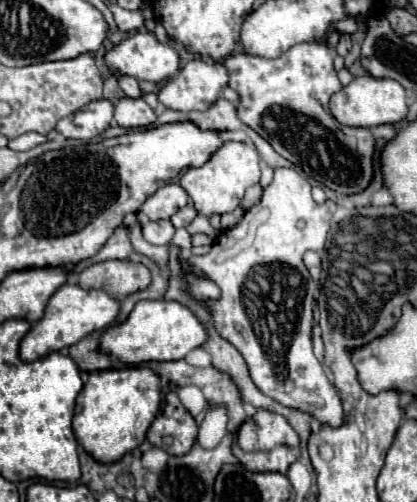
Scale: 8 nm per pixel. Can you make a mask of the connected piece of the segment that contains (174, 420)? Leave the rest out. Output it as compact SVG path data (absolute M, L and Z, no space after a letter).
M169 392L165 396L165 404L161 406L157 418L147 432L147 440L169 454L181 456L191 450L195 438L197 424L193 416L185 410L179 396L175 392Z

